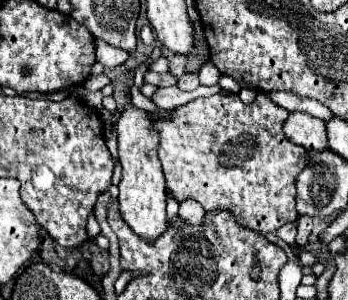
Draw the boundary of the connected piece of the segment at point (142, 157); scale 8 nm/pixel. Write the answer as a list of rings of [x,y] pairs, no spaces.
[[[128,105],[126,111],[120,115],[120,121],[116,123],[116,131],[118,131],[118,151],[122,163],[122,181],[118,185],[120,217],[126,219],[126,225],[134,233],[138,233],[138,237],[152,243],[170,225],[166,219],[166,211],[160,207],[160,203],[166,203],[164,173],[156,155],[160,135],[158,131],[152,129],[152,119],[148,117],[148,113],[132,105]]]

